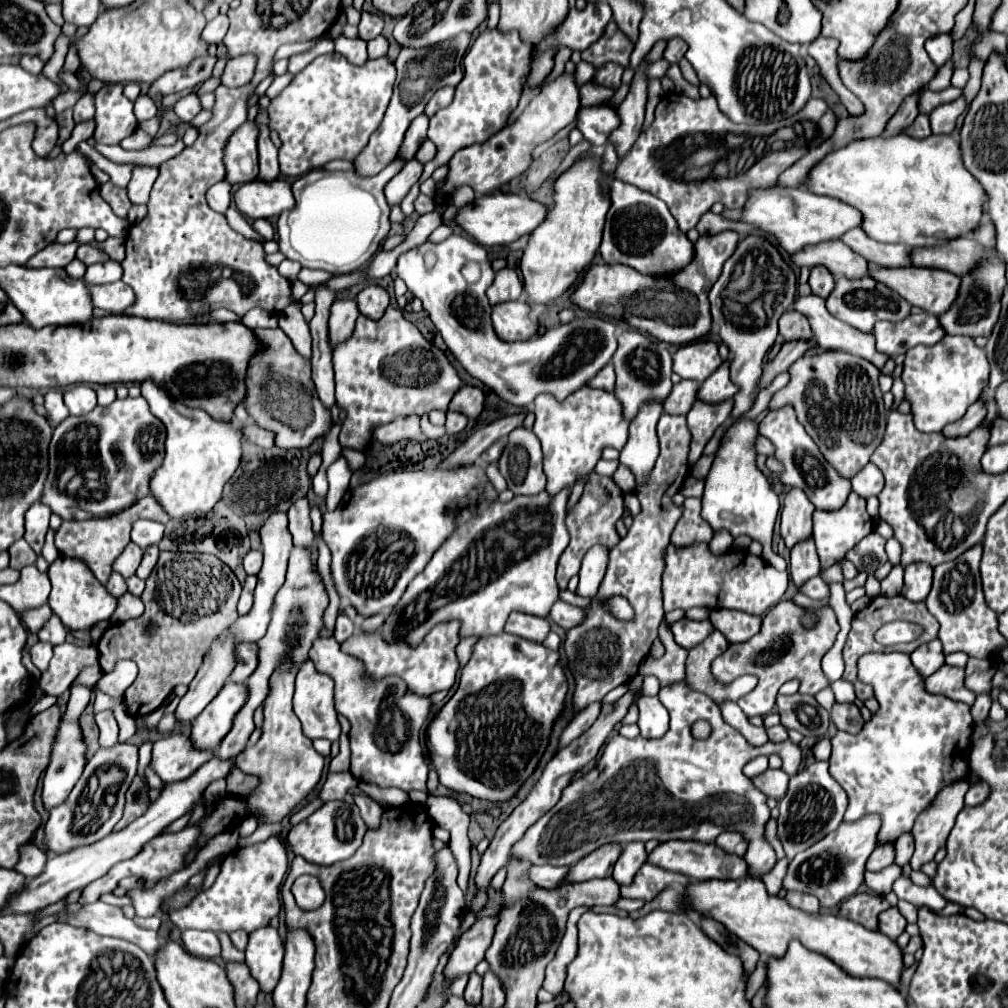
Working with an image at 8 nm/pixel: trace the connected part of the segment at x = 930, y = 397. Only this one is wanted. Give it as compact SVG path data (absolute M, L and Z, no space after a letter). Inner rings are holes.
M945 336L943 342L935 346L915 346L907 350L901 380L905 384L905 400L911 404L915 428L921 432L941 432L945 424L959 420L979 398L979 390L989 380L989 362L973 338Z

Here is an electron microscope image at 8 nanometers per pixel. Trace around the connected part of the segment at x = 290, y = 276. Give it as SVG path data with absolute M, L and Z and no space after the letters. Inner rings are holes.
M283 260L283 262L277 266L277 270L279 270L279 272L281 272L281 276L285 276L289 282L295 282L295 280L297 280L297 276L299 276L301 266L299 266L299 262Z

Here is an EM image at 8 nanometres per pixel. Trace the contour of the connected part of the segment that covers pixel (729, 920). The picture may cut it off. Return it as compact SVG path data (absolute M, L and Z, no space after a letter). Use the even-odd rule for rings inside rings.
M743 878L743 882L699 882L687 888L687 904L691 910L711 914L725 926L759 950L761 956L781 958L787 954L791 940L799 940L805 948L825 954L839 968L859 978L879 978L893 986L901 986L901 972L905 970L903 952L895 940L881 932L867 930L857 922L833 914L807 914L787 906L785 898L769 896L759 878Z

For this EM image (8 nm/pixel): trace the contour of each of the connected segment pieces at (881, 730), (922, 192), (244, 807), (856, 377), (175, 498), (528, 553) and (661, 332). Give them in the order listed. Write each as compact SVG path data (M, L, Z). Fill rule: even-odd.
M881 652L881 654L865 654L863 658L859 658L859 680L861 682L867 682L867 684L871 684L873 686L873 694L875 694L875 698L877 698L877 702L879 702L879 710L877 712L873 712L873 716L871 716L871 720L867 720L865 722L865 726L861 728L861 732L857 732L857 734L849 734L849 732L837 732L833 738L831 738L831 744L833 744L833 752L831 752L831 758L829 758L829 774L839 782L839 786L843 786L843 790L847 792L847 796L849 796L849 806L847 806L847 812L845 812L845 822L857 822L859 818L863 818L863 816L867 816L867 814L877 814L877 816L881 816L881 828L879 828L879 834L877 834L877 846L883 846L883 844L891 844L891 842L895 842L901 834L907 834L907 832L911 832L913 830L913 824L915 824L915 820L919 818L919 814L921 812L925 812L931 804L933 804L933 800L937 798L937 794L945 788L945 786L951 786L953 782L959 782L959 780L965 780L967 776L969 776L969 758L967 758L967 754L969 754L969 750L971 750L971 736L973 736L973 718L971 718L971 708L965 704L965 702L955 702L955 700L951 700L951 698L947 698L947 696L941 696L941 694L931 694L931 692L927 692L925 690L925 680L923 680L923 676L915 670L915 666L911 664L911 660L909 660L909 654L903 654L903 652L891 652L891 654L885 654L885 652ZM959 736L965 736L965 758L961 758L961 752L959 752Z
M899 134L885 140L855 140L831 152L831 158L811 170L807 188L855 206L863 214L863 230L879 242L899 242L909 248L941 246L961 236L971 236L985 214L985 188L971 176L953 136L923 140Z
M283 666L283 670L279 670L279 674L271 678L271 694L263 704L263 714L265 714L263 734L255 746L245 748L235 758L235 764L245 774L259 776L261 786L245 800L235 796L223 796L221 800L217 800L213 812L203 818L203 826L207 826L209 838L213 838L219 832L233 830L235 826L239 826L241 818L251 814L251 810L261 810L267 822L279 822L281 818L289 816L293 808L317 786L325 758L313 748L311 740L303 734L299 726L299 718L295 718L295 712L291 708L295 672L297 670L293 666Z
M825 350L817 356L801 356L791 364L789 376L789 384L773 396L769 410L793 406L797 420L805 426L827 462L843 478L853 478L883 440L887 424L887 410L879 390L879 368L859 356Z
M143 382L143 398L149 402L151 412L165 424L165 460L149 480L151 496L171 518L209 512L221 498L225 482L233 476L241 458L241 432L227 422L215 422L203 410L187 410L179 402L171 402L163 390Z
M537 494L535 498L515 496L511 502L491 502L481 510L479 516L463 522L457 532L453 532L441 548L433 554L425 570L407 586L399 604L389 612L381 626L381 634L385 642L407 642L409 646L417 646L423 642L427 632L441 624L457 620L461 624L459 636L493 636L503 632L503 624L511 612L525 612L533 616L545 618L551 610L551 604L559 598L559 586L555 582L557 560L567 548L569 534L565 528L565 506L567 494L559 494L559 498L551 498L549 494Z
M721 232L715 236L701 236L695 242L695 262L671 276L645 276L629 266L621 264L593 264L585 272L579 288L573 294L573 302L591 312L605 312L623 318L631 328L639 332L649 332L653 338L683 346L697 342L711 332L711 312L709 312L709 290L719 278L723 262L733 254L739 242L737 232Z

